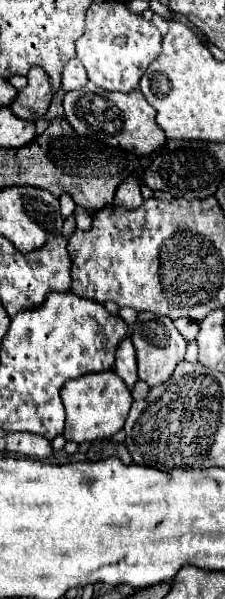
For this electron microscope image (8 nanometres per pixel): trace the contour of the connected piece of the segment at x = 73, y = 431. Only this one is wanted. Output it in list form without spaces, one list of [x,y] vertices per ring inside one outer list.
[[[114,370],[84,374],[80,378],[68,380],[60,390],[60,398],[66,408],[64,438],[78,444],[112,438],[116,432],[124,428],[124,420],[132,406],[130,390],[124,386],[122,378],[116,376]]]

